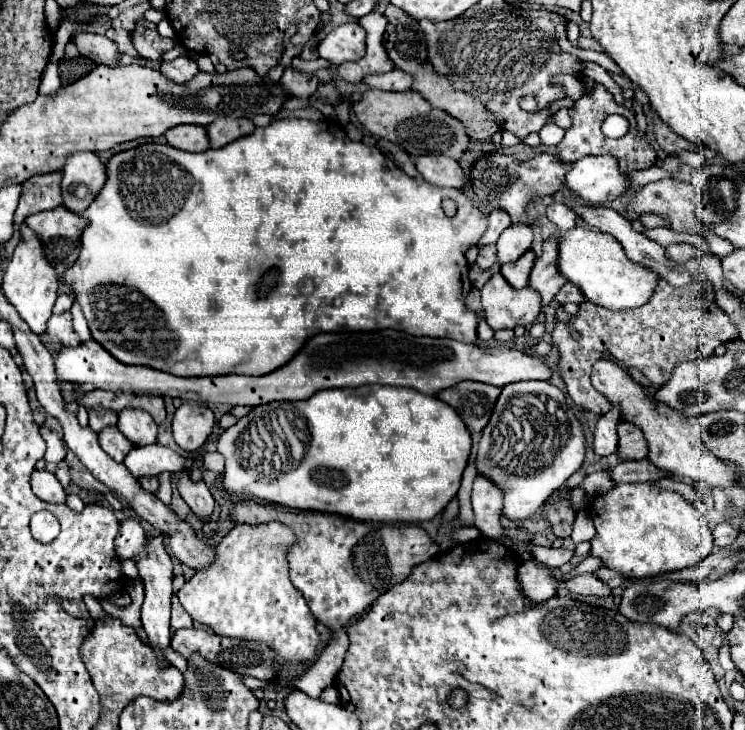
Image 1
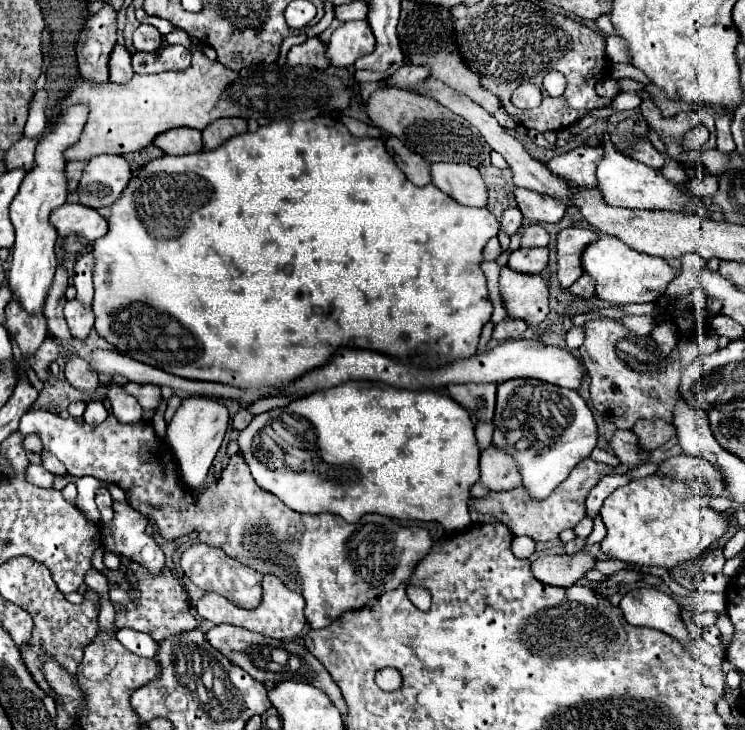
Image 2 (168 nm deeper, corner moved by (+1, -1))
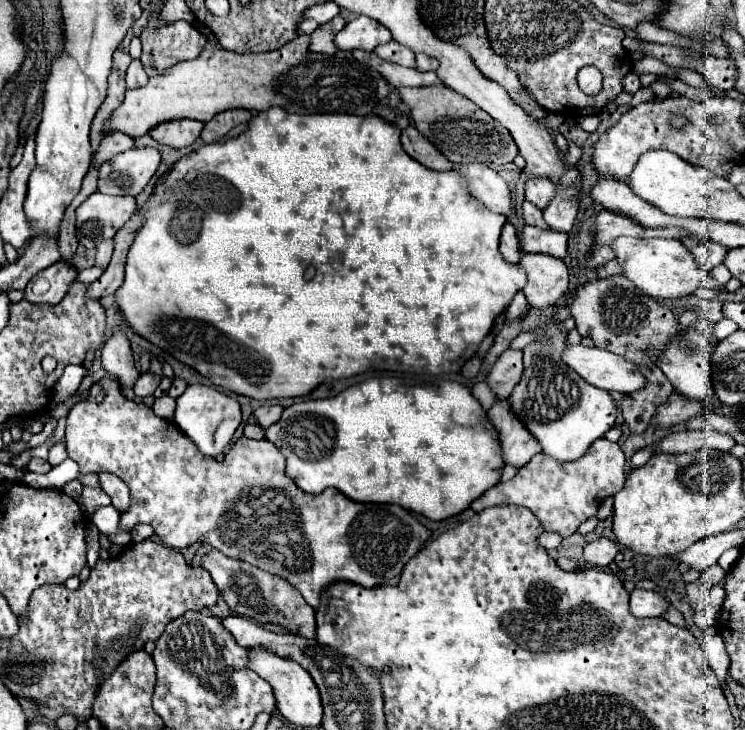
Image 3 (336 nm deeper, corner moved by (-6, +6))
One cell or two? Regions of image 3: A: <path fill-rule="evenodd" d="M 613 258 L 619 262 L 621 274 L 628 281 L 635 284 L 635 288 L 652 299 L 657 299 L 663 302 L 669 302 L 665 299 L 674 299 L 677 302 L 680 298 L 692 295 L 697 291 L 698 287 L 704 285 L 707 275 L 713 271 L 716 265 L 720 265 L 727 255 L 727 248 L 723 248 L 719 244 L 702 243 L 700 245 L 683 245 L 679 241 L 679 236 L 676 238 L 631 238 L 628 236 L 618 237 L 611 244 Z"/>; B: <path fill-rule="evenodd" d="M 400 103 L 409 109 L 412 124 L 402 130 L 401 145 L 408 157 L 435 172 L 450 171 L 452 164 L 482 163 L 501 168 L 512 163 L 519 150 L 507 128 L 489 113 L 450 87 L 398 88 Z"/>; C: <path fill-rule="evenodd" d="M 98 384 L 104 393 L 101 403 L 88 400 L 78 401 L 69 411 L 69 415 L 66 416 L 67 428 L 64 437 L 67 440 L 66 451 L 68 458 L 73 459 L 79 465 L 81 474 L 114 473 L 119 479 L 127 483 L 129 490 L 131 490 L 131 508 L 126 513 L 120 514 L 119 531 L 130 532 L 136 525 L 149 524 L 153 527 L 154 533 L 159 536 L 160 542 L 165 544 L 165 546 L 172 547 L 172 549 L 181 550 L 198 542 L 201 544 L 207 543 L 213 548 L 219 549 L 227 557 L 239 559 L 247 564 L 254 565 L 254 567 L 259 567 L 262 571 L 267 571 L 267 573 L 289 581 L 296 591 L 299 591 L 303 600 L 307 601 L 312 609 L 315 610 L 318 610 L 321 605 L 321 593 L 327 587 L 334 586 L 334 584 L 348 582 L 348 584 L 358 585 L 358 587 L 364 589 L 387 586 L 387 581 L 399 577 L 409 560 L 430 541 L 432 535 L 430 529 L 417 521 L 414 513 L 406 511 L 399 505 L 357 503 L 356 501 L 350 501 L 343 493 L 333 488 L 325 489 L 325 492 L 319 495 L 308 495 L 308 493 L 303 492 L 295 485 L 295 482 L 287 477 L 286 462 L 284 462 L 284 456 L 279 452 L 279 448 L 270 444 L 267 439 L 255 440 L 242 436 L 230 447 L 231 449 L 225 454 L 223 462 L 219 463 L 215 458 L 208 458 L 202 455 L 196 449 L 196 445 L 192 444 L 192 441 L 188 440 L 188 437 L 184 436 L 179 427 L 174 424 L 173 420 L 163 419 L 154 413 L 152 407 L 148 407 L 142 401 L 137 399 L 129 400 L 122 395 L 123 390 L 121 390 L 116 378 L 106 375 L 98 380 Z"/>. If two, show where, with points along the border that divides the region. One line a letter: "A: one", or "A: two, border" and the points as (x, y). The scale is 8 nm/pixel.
A: two, border (689, 246), (689, 251), (696, 264), (707, 274)
B: two, border (413, 123), (432, 144), (452, 163)
C: one

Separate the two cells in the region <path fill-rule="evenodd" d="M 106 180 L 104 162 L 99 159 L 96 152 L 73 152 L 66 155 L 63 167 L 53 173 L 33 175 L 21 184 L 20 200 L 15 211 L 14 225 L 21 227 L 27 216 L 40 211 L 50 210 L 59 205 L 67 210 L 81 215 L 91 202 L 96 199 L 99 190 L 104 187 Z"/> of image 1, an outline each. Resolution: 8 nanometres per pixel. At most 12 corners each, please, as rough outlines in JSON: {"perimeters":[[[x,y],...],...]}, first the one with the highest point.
{"perimeters":[[[91,151],[66,155],[62,205],[76,215],[91,205],[106,180]],[[60,171],[21,184],[14,225],[62,205]]]}

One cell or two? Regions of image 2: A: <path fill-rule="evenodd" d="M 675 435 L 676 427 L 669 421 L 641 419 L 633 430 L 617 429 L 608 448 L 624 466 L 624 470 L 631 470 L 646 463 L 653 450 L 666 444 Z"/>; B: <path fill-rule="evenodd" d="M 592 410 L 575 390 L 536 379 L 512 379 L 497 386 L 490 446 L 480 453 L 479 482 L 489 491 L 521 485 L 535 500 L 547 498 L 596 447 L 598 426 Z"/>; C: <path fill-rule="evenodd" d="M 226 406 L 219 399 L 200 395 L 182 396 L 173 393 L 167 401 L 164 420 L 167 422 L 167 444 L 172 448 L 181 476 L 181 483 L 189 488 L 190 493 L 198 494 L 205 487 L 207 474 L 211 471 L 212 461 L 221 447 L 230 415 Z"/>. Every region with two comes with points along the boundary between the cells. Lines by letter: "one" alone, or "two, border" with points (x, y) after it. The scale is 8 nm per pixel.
A: two, border (633, 430), (638, 443), (644, 449), (651, 451)
B: two, border (490, 443), (504, 450), (516, 462), (521, 484)
C: two, border (183, 396), (176, 409), (168, 422)

